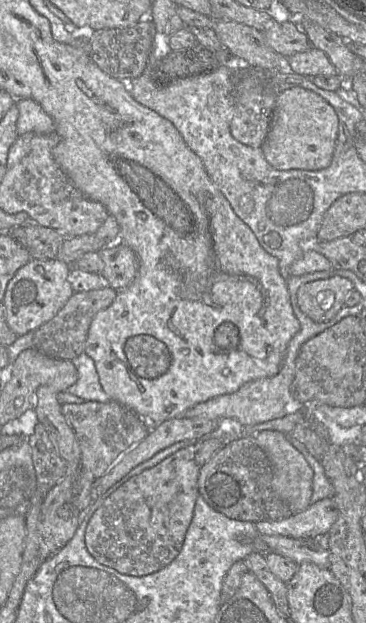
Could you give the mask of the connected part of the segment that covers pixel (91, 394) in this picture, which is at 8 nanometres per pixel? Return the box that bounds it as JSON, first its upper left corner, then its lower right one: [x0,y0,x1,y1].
[66,352,111,403]

